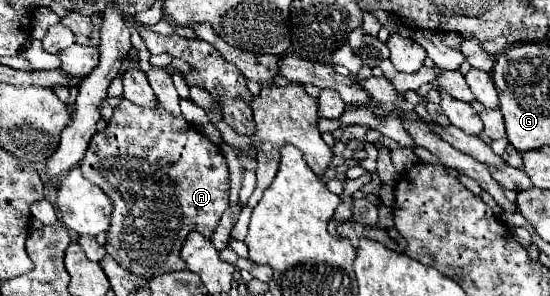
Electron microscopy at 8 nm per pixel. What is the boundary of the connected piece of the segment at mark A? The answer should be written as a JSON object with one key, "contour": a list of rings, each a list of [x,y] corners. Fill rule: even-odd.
{"contour":[[[121,99],[113,109],[113,117],[107,127],[93,135],[79,169],[85,179],[101,187],[113,201],[113,217],[105,243],[107,253],[129,273],[145,279],[185,269],[185,263],[179,257],[185,237],[191,231],[211,237],[223,211],[229,207],[229,169],[221,149],[205,139],[183,117],[173,117],[163,111],[163,107],[151,111]]]}

